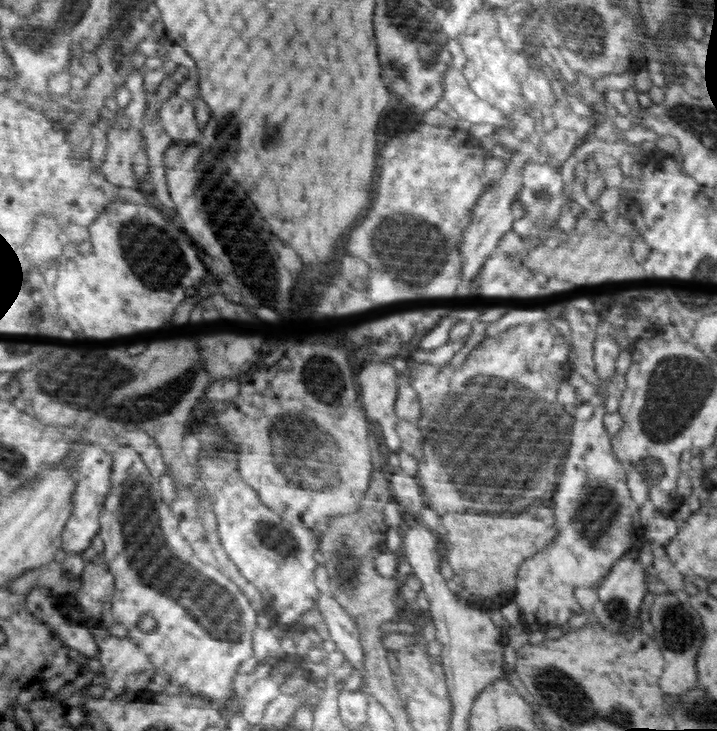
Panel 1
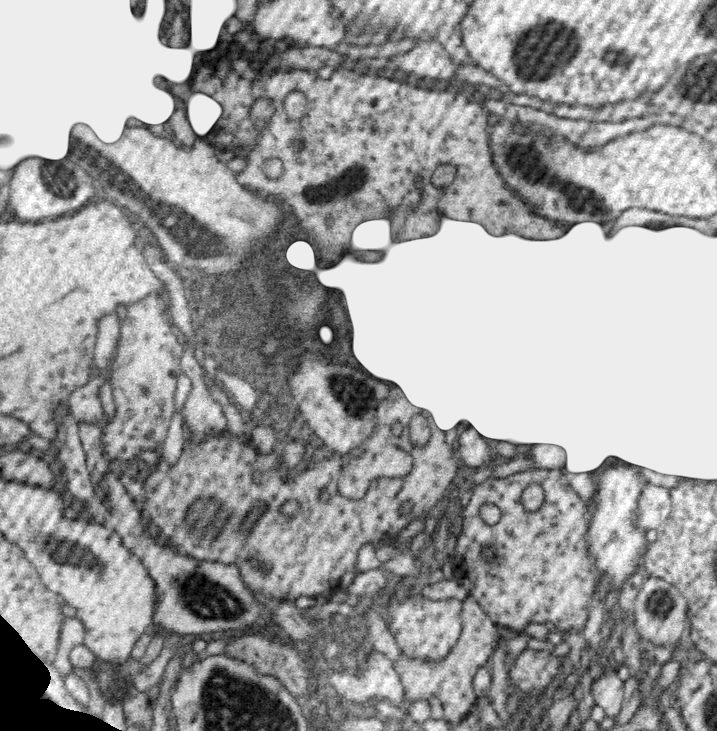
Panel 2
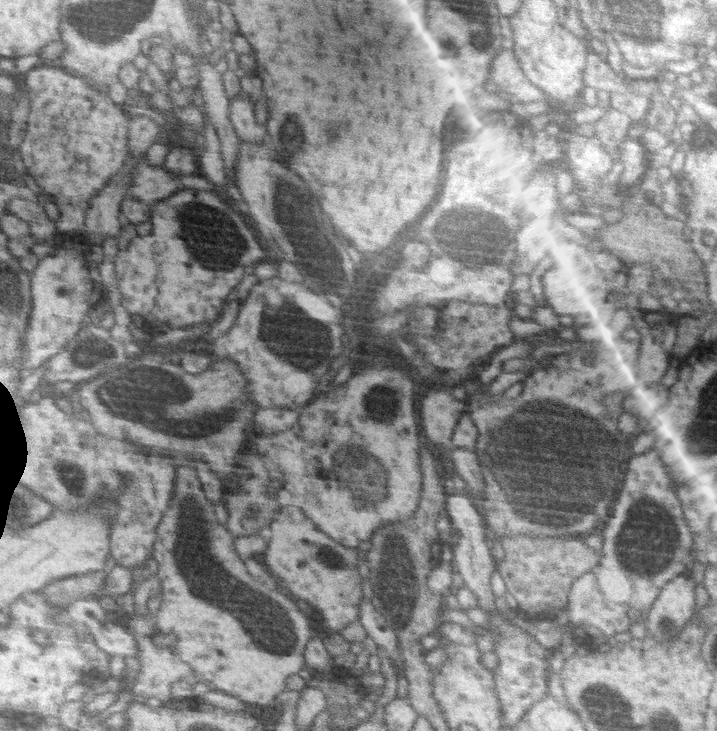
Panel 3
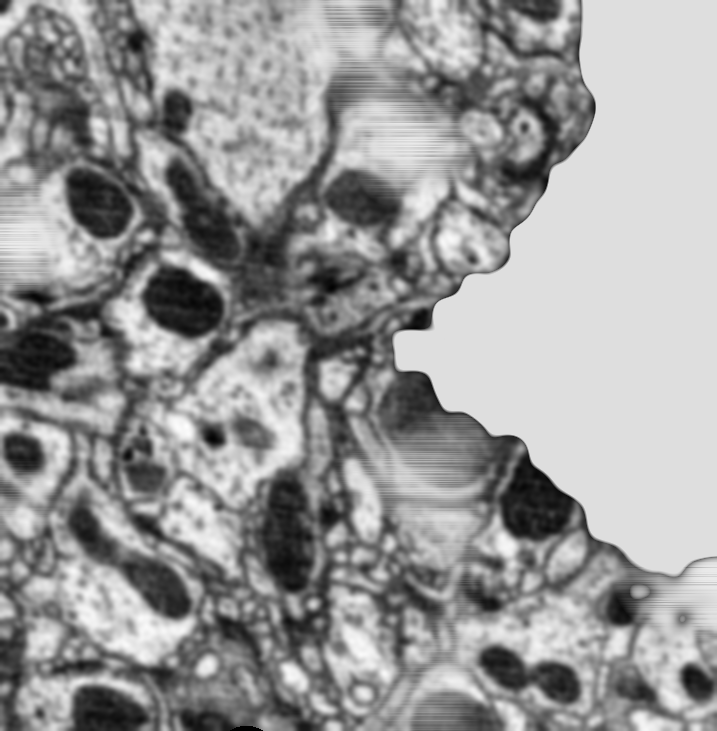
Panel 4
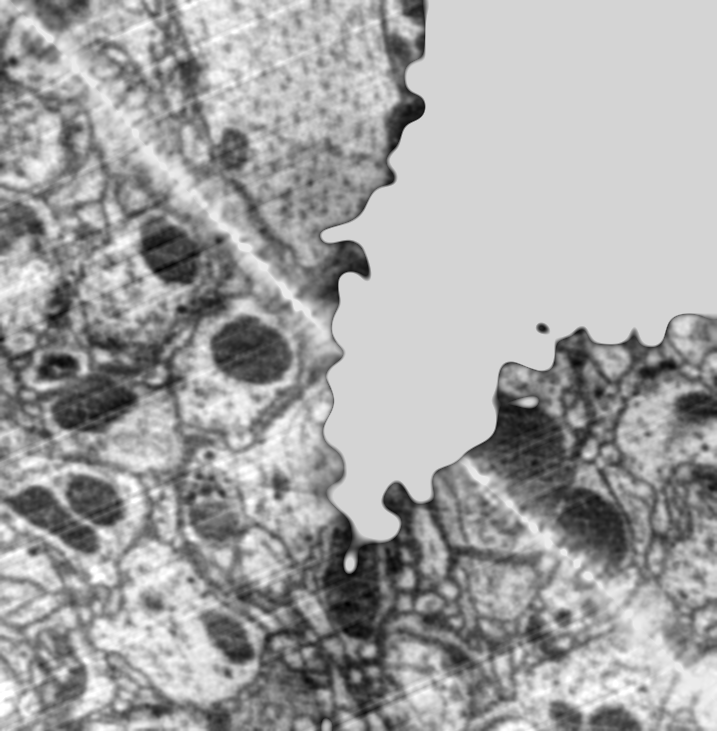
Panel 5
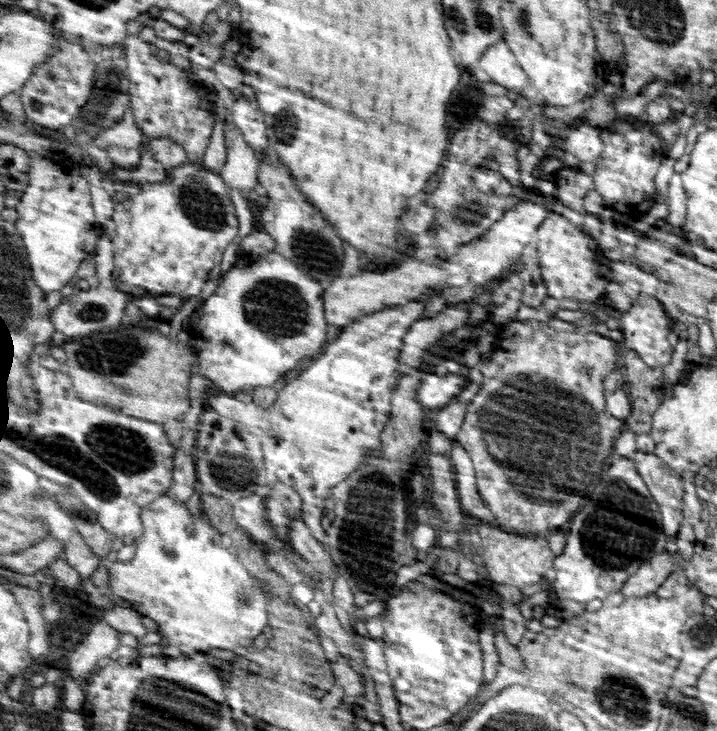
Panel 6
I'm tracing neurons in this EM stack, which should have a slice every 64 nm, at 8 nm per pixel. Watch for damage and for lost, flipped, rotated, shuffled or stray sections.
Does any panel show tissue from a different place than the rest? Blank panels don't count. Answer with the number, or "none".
2

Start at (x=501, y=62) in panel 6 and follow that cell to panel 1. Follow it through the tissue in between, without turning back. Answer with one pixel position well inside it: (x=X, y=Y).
(x=457, y=93)

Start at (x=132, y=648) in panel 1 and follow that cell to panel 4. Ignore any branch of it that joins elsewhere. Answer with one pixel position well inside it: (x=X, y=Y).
(x=45, y=636)

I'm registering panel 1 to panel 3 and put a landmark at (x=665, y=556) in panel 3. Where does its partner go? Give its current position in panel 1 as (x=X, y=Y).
(x=613, y=531)

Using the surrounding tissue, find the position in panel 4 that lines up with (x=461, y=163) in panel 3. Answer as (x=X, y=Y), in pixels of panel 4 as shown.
(x=347, y=125)

